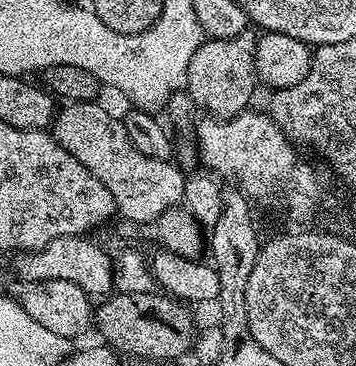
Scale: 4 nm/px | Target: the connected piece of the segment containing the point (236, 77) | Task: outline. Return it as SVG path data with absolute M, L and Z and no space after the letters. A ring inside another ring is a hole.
M248 30L237 34L237 38L204 39L189 61L189 74L185 91L191 96L196 109L204 108L204 113L215 118L230 118L240 112L248 111L251 95L257 89L255 74L254 31Z

